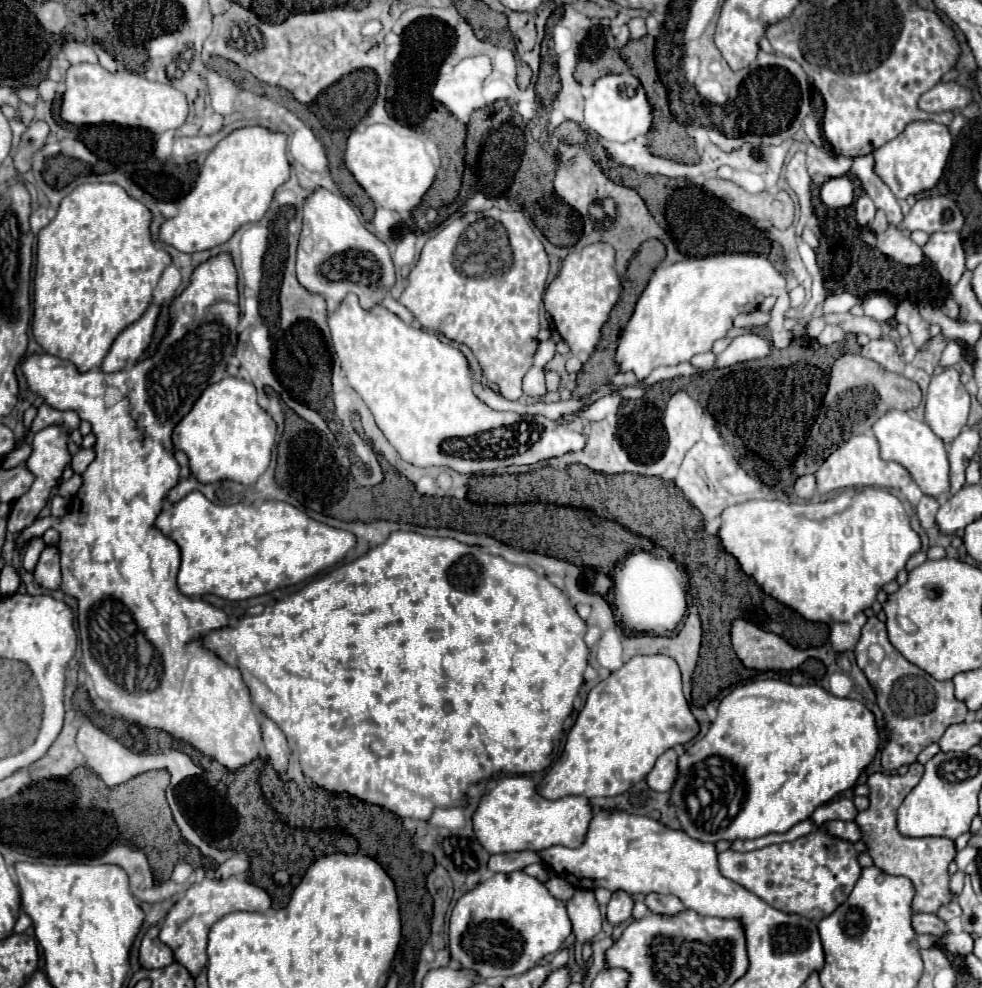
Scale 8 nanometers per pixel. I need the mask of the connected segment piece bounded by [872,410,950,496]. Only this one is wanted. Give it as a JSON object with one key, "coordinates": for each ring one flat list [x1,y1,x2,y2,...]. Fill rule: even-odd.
{"coordinates":[[888,410,878,422,872,426,872,432,880,444,880,458,886,462,902,464,914,482,922,488,928,496,940,496,950,486,950,466,944,442,930,430,926,422,914,420,908,412,902,410]]}

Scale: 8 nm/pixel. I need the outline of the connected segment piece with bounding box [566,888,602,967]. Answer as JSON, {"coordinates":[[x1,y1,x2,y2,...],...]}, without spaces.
{"coordinates":[[578,888,574,892,574,896,566,902,566,906,568,906,570,922,572,922,572,932,576,934,576,940,580,942,580,944,576,943,574,946,575,960,582,967,584,964,582,942,592,940,600,932,602,916,600,916,598,902,596,902,592,890]]}

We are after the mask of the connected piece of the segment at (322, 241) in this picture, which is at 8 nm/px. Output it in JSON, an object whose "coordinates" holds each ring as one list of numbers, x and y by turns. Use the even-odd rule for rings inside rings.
{"coordinates":[[316,188,304,202,304,220,302,220,300,240,298,240,296,274,304,288,320,294,332,306,340,304,348,292,354,292,360,298,360,304,364,308,372,308,374,304,380,304,382,298,388,294,388,290,394,286,394,264,388,246,364,228,348,198,334,194,326,188]]}

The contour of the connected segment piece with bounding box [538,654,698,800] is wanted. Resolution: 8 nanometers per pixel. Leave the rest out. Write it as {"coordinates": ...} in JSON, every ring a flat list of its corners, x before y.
{"coordinates":[[662,654,656,656,634,656,620,670,612,672,606,680,598,682,580,710,572,730,568,732,564,752,556,764,542,778,538,792,548,798,564,796,584,796,584,798,608,798,618,796,632,788,634,782,640,782,652,768,660,754,674,748,676,744,686,744,698,734,698,722,690,712,690,706,682,692,680,668,678,664]]}

